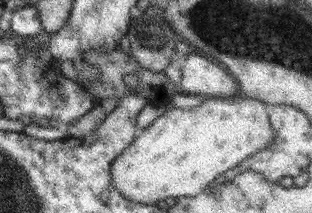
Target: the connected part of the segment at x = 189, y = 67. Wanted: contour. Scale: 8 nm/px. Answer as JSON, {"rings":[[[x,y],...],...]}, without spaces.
{"rings":[[[188,54],[181,64],[181,81],[178,83],[178,89],[182,93],[203,94],[206,98],[234,98],[239,95],[239,86],[229,72],[224,67],[198,54]]]}

